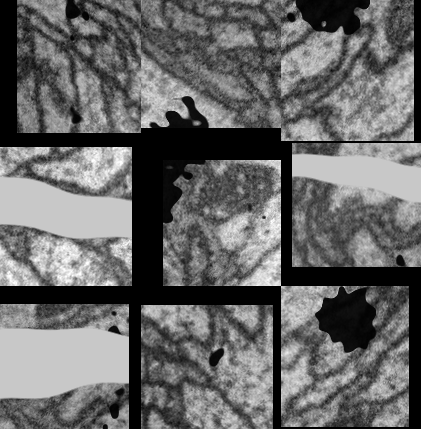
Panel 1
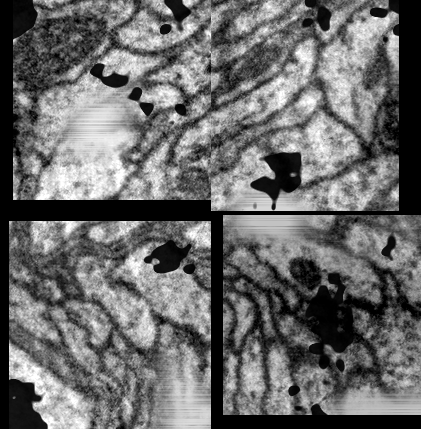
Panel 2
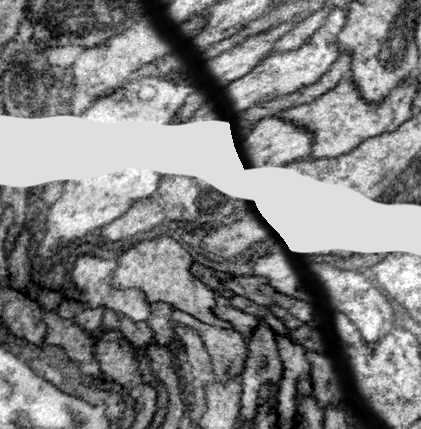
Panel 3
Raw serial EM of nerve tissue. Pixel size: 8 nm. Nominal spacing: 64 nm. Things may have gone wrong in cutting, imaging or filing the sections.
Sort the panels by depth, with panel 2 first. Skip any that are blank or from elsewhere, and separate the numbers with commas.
2, 3, 1

